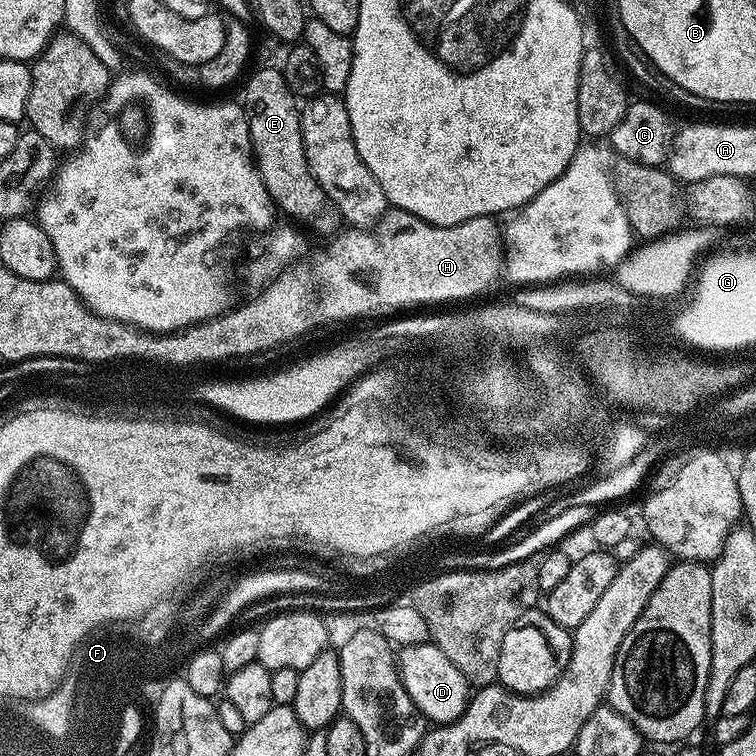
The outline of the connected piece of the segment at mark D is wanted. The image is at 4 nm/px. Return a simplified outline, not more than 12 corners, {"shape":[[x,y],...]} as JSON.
{"shape":[[435,642],[401,647],[398,667],[417,712],[452,724],[468,680]]}

